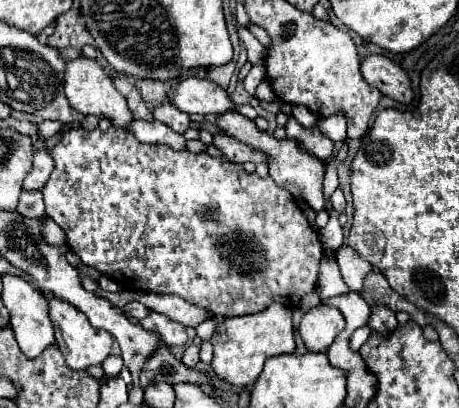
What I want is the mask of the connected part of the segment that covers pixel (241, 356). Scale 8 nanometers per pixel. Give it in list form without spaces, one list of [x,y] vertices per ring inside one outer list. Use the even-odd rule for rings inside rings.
[[[270,304],[266,310],[258,314],[226,318],[216,326],[216,332],[212,334],[210,342],[214,346],[214,358],[212,358],[214,374],[232,386],[240,388],[250,386],[258,378],[266,358],[294,352],[296,342],[292,332],[290,308],[282,304]]]

